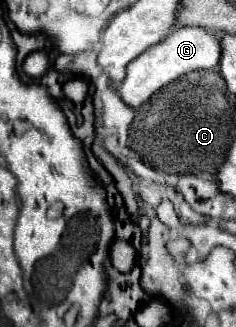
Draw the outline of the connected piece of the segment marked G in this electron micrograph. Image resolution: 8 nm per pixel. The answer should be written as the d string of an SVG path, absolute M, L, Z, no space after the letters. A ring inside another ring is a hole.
M176 27L164 41L158 45L148 47L140 57L136 57L128 67L126 67L126 77L118 89L120 99L136 109L144 101L150 99L152 93L168 85L170 81L198 69L216 69L220 61L220 35L210 33L206 29L198 27Z

